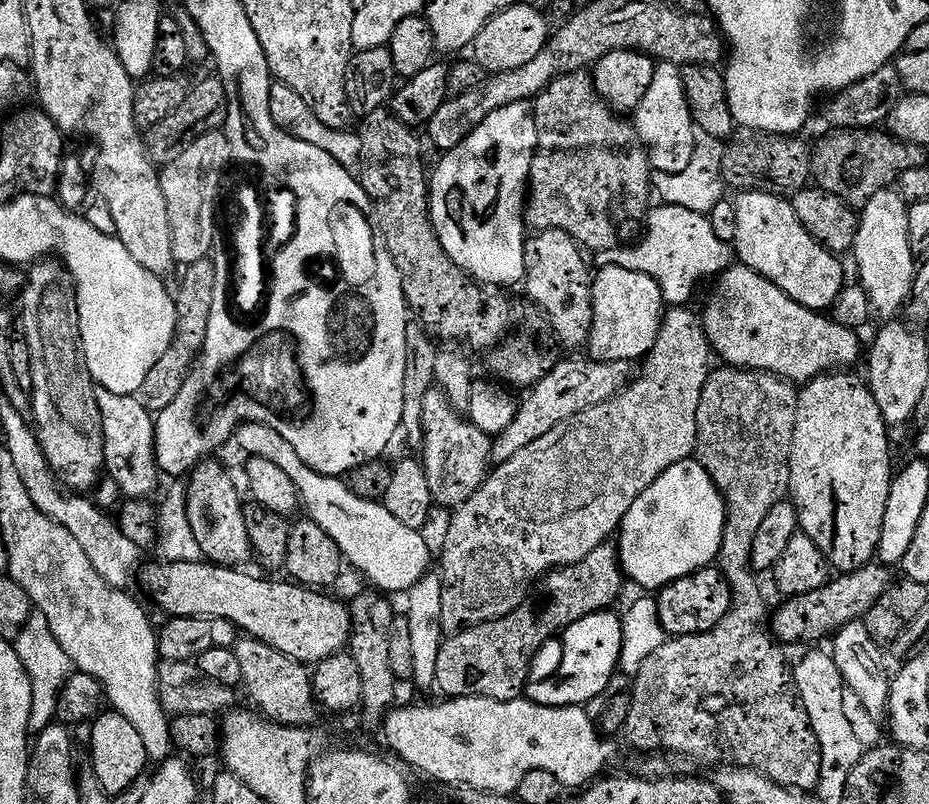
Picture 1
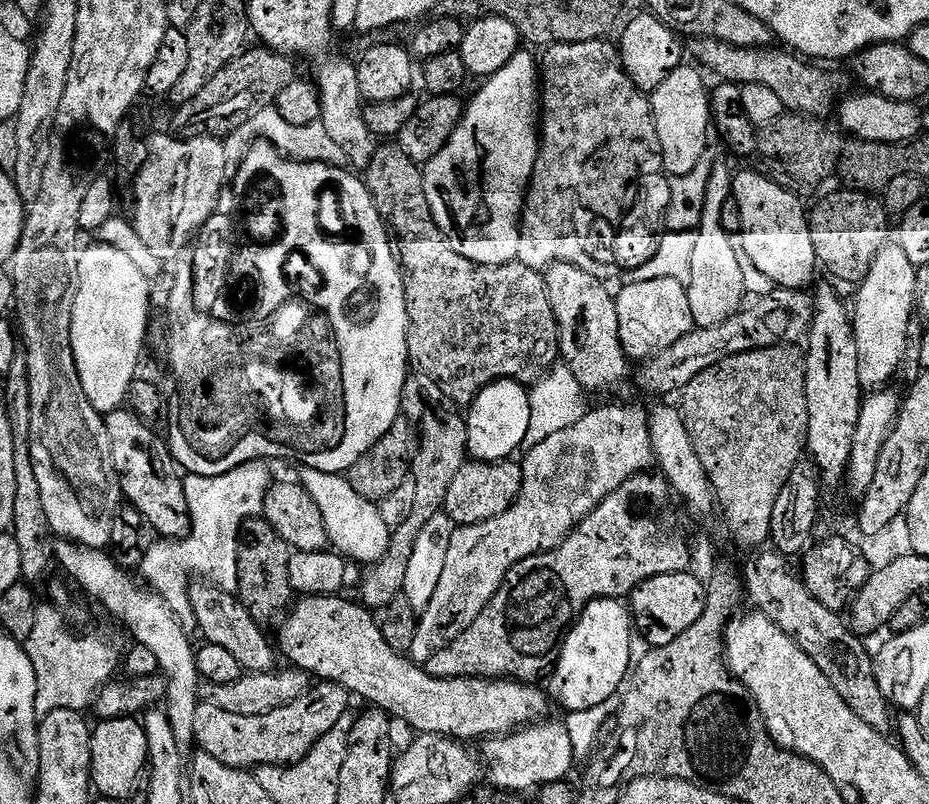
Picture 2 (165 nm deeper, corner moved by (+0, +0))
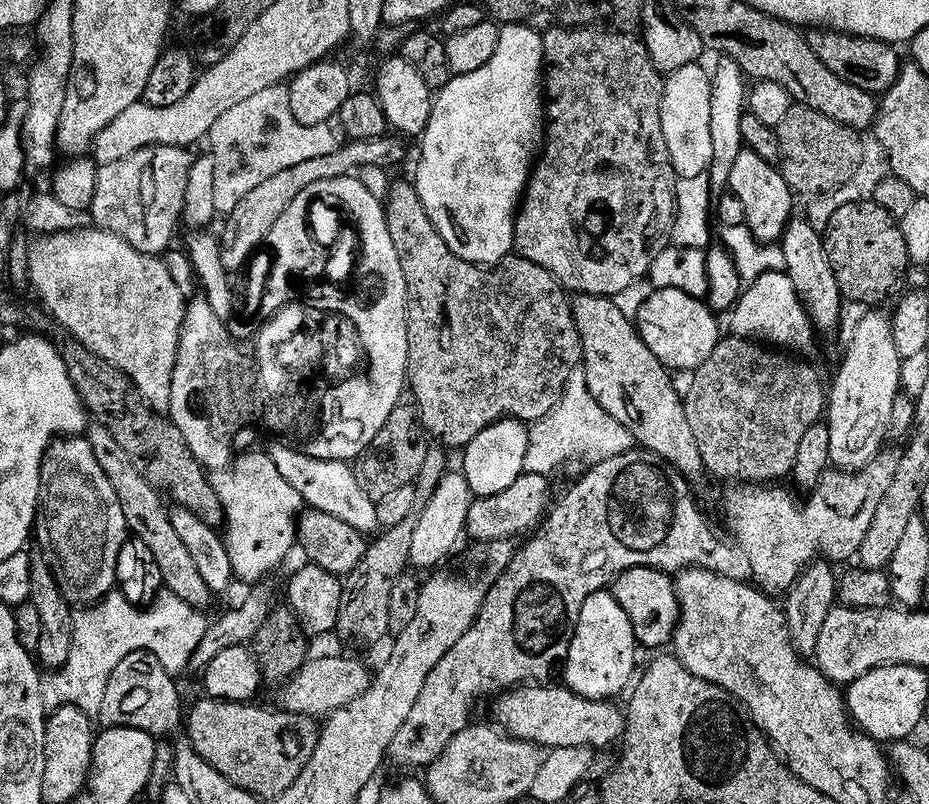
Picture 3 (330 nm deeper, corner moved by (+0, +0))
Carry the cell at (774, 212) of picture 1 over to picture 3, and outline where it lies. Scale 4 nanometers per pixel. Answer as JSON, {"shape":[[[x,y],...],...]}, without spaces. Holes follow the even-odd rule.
{"shape":[[[743,150],[730,173],[728,188],[742,202],[746,210],[746,228],[751,239],[764,246],[772,246],[783,236],[788,221],[793,219],[792,199],[794,193],[788,187],[786,178],[776,164],[766,162],[766,158],[758,158],[758,154]]]}

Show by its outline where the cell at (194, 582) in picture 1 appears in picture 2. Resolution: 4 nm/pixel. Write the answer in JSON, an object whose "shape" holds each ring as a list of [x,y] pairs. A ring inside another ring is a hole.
{"shape":[[[337,594],[335,596],[306,596],[297,599],[293,603],[290,611],[285,615],[282,623],[279,625],[278,631],[280,631],[280,644],[278,640],[278,648],[284,656],[289,665],[293,668],[299,668],[302,672],[311,674],[317,681],[331,682],[342,686],[353,697],[361,696],[364,700],[369,700],[369,705],[381,708],[383,712],[387,712],[392,717],[393,721],[399,722],[400,720],[404,724],[409,724],[413,728],[413,733],[427,734],[429,736],[448,736],[452,740],[458,740],[461,742],[472,742],[468,740],[477,740],[477,742],[483,741],[485,738],[491,738],[494,736],[507,736],[509,732],[514,732],[522,728],[528,727],[530,724],[534,724],[545,719],[544,716],[548,712],[548,704],[550,705],[550,696],[547,691],[544,692],[532,682],[521,682],[519,680],[509,680],[507,678],[497,678],[494,680],[485,680],[479,676],[467,676],[466,678],[450,678],[449,680],[443,680],[437,676],[431,676],[427,667],[421,666],[416,663],[415,660],[409,658],[405,653],[395,652],[390,650],[390,645],[386,643],[386,638],[382,638],[382,630],[380,629],[377,617],[373,615],[369,609],[365,608],[363,603],[357,602],[355,599],[343,600],[343,595]]]}

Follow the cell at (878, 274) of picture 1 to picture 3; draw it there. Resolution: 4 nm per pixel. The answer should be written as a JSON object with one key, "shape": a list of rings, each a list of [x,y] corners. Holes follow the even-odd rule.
{"shape":[[[880,310],[869,311],[854,338],[847,341],[844,361],[826,396],[826,423],[830,430],[830,464],[836,470],[864,468],[885,447],[887,423],[900,391],[900,355],[894,346],[892,322]]]}

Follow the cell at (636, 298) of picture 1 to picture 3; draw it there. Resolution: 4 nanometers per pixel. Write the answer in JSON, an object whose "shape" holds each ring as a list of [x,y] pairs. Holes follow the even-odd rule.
{"shape":[[[658,288],[645,305],[638,310],[634,319],[637,332],[642,342],[673,373],[691,374],[714,354],[722,339],[717,315],[704,300],[694,298],[690,294],[682,294],[682,290]]]}

